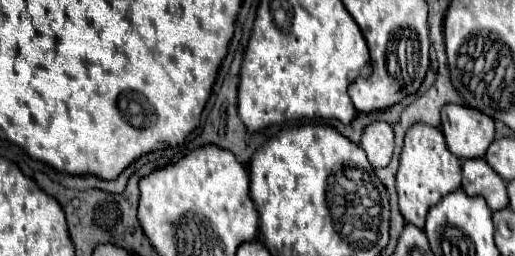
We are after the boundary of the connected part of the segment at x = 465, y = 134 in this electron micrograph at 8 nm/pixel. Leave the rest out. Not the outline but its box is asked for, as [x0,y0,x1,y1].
[441,105,495,159]

